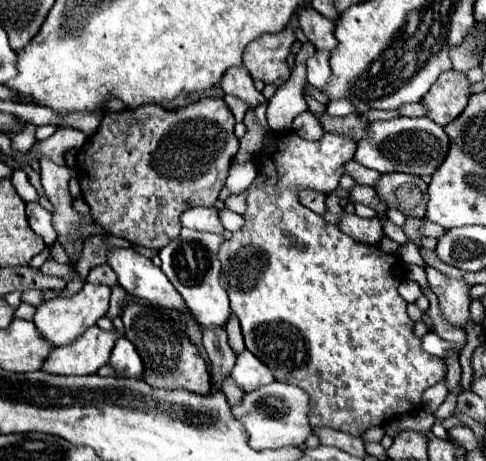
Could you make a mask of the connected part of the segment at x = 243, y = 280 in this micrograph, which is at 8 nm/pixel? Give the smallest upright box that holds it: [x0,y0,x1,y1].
[219,132,447,436]

